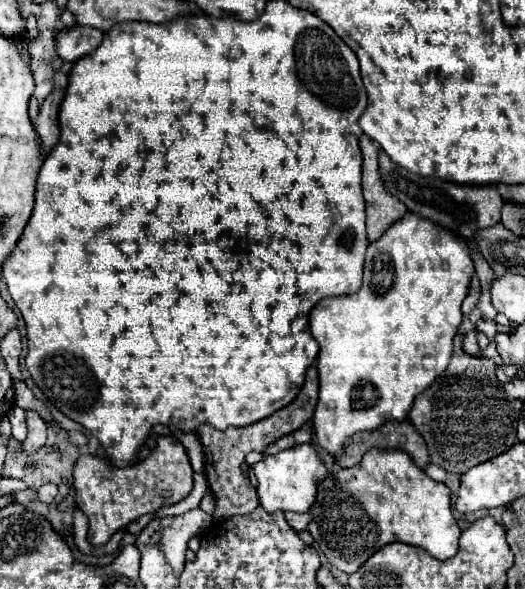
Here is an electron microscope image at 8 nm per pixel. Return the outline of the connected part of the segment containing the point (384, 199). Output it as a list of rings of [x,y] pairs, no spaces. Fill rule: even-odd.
[[[360,136],[360,150],[364,156],[362,164],[362,192],[366,198],[366,226],[368,226],[368,240],[376,242],[382,232],[400,220],[408,208],[384,190],[384,182],[380,182],[378,172],[378,152],[380,148],[366,136]]]

